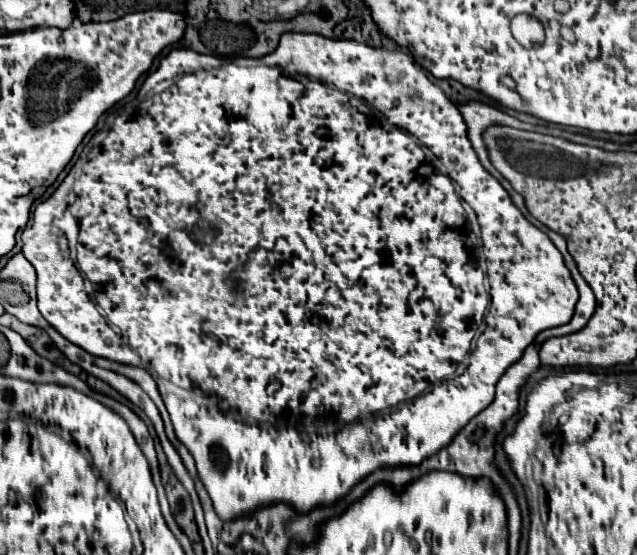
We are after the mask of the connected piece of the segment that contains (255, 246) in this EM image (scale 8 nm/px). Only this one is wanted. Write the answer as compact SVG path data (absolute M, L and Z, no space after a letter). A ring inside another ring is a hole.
M285 33L277 49L262 58L223 59L215 55L201 55L193 49L173 49L161 59L155 73L148 74L137 99L123 105L123 109L115 115L113 125L107 125L94 134L77 163L83 164L83 169L80 166L73 167L59 189L37 205L33 231L23 231L23 255L37 271L39 311L55 331L87 353L123 365L141 367L157 377L157 386L171 415L175 435L193 455L199 479L213 501L215 513L223 521L233 521L243 515L249 517L257 509L277 503L293 505L297 513L307 513L319 505L331 505L343 499L363 477L375 469L419 465L423 459L447 447L455 433L459 433L459 429L463 429L471 417L475 417L493 401L495 383L499 381L501 373L521 359L525 347L533 343L537 333L571 321L575 313L579 293L569 269L565 267L563 255L543 231L523 217L503 185L491 173L487 173L483 165L479 165L479 157L467 137L467 125L459 109L439 87L427 79L415 61L401 51L373 49L365 43L327 39L313 33ZM435 155L443 166L437 167L433 161ZM473 211L477 211L487 275L491 281L491 307L483 286L481 267L475 265L477 257L473 257L471 251L467 255L471 229L465 225L466 214L472 214ZM76 244L77 265L81 273L75 267ZM88 279L95 287L95 293L88 292L85 283ZM477 333L479 337L475 351L469 355L467 371L461 377L449 377L455 375L457 365L471 351L471 341ZM343 421L357 423L341 425ZM327 423L339 423L339 427L335 431L327 431Z

